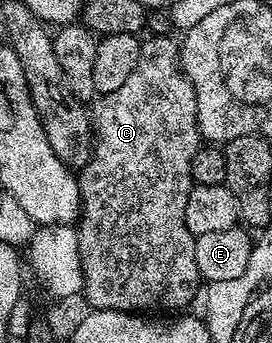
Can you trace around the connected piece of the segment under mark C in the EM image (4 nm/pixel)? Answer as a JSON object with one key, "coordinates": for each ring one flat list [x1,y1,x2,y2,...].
{"coordinates":[[150,38,142,42,140,60,136,60,136,68,128,75,128,80,120,84,116,92,101,95,92,106,92,130,96,141,92,146,92,161,81,171,80,185,82,187,82,213,79,217,78,251,81,254,83,297,87,298,91,309,133,312,158,312,154,310,185,309,202,284,199,268,196,265,196,237,186,226,185,214,188,196,192,189,192,160,203,145,204,139,198,131,198,113,196,112,196,92,182,70,180,61,180,46,170,38]]}

